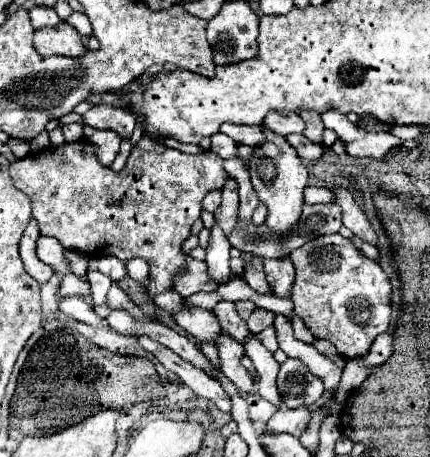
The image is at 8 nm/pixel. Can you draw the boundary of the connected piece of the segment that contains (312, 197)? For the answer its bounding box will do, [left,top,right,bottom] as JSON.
[304,186,336,204]

